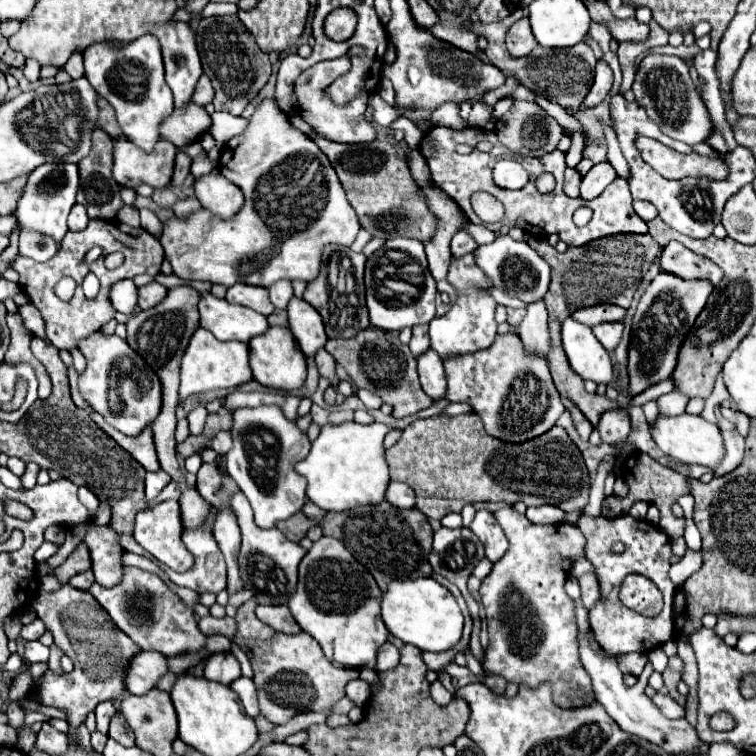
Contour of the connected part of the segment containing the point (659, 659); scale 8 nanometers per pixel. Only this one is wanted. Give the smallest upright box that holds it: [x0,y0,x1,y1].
[649,647,667,673]

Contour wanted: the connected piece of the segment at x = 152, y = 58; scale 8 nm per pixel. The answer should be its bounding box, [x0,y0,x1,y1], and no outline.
[83,35,173,153]

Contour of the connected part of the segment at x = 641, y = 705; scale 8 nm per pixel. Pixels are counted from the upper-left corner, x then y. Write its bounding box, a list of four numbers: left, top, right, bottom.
[579,635,701,755]

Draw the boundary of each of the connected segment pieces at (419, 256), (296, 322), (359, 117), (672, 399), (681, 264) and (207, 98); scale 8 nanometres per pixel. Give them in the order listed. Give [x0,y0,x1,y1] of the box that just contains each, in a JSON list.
[[365,237,435,331],[287,297,327,357],[295,56,375,143],[657,391,689,415],[659,241,723,285],[193,75,213,105]]

